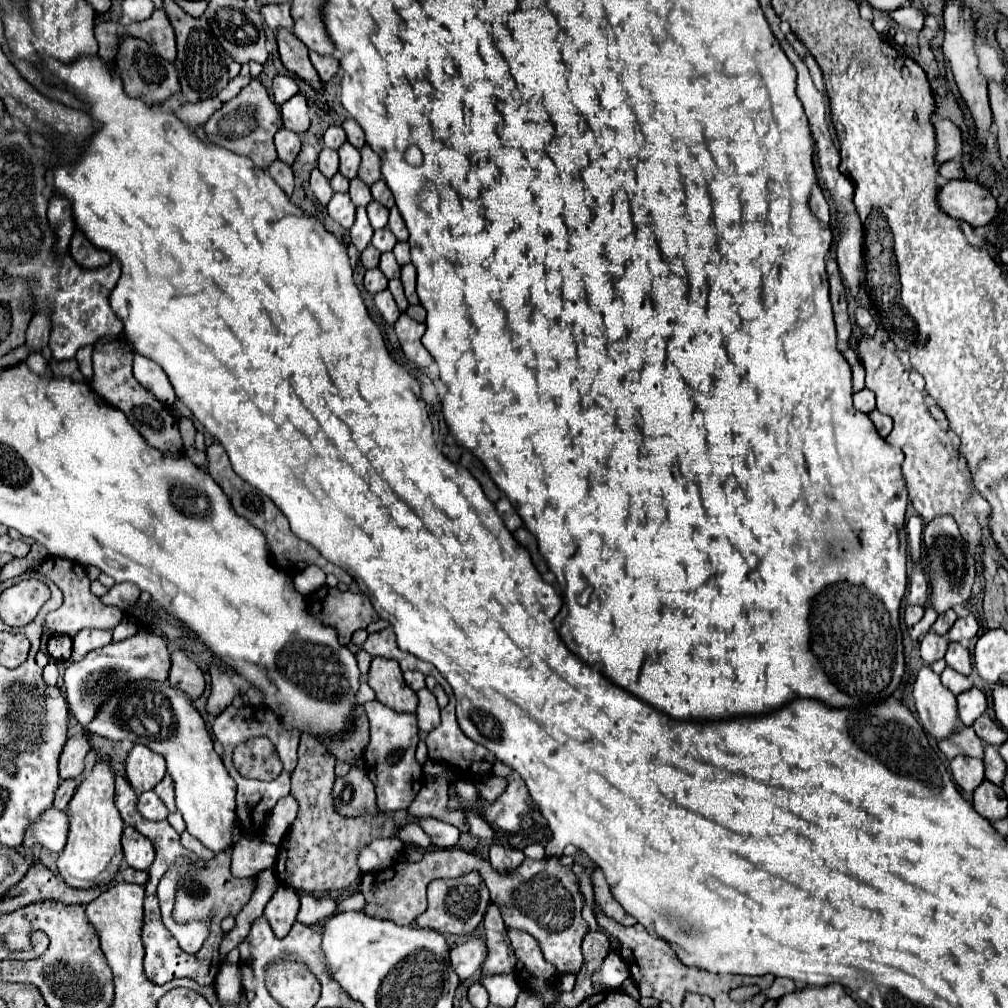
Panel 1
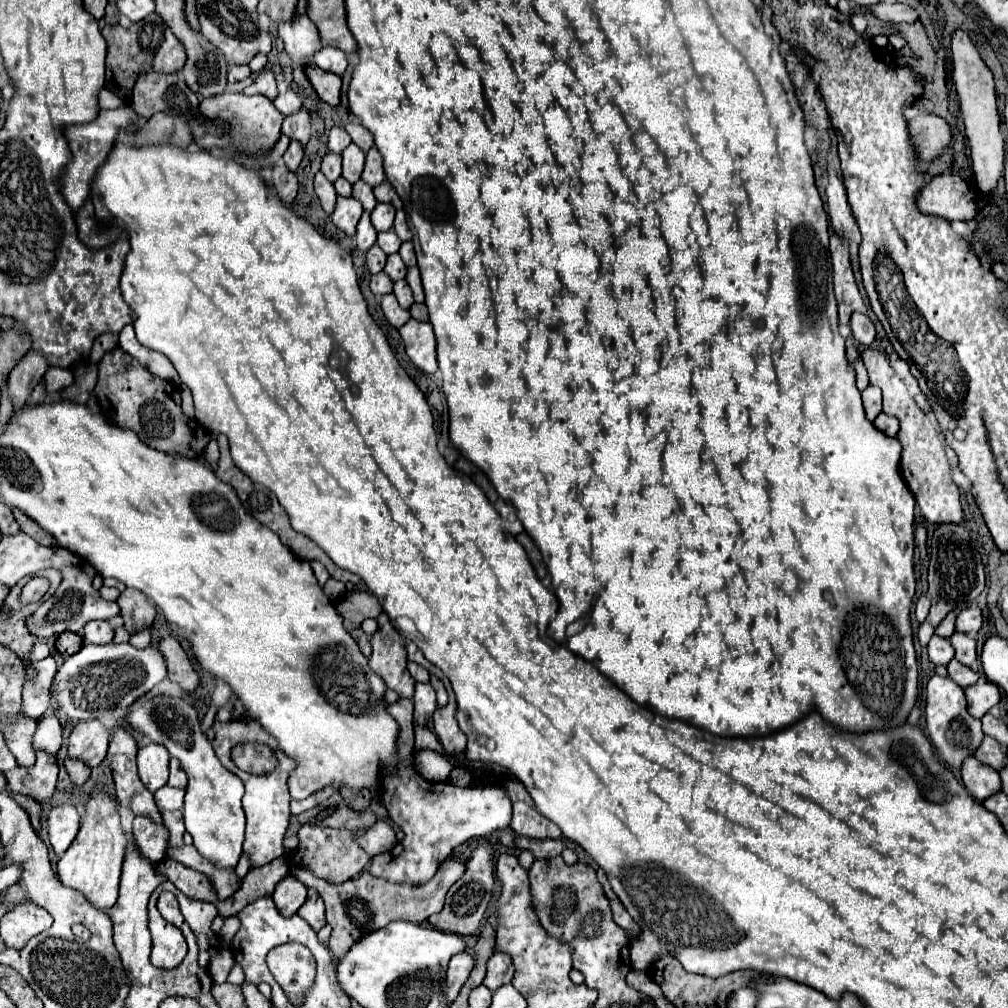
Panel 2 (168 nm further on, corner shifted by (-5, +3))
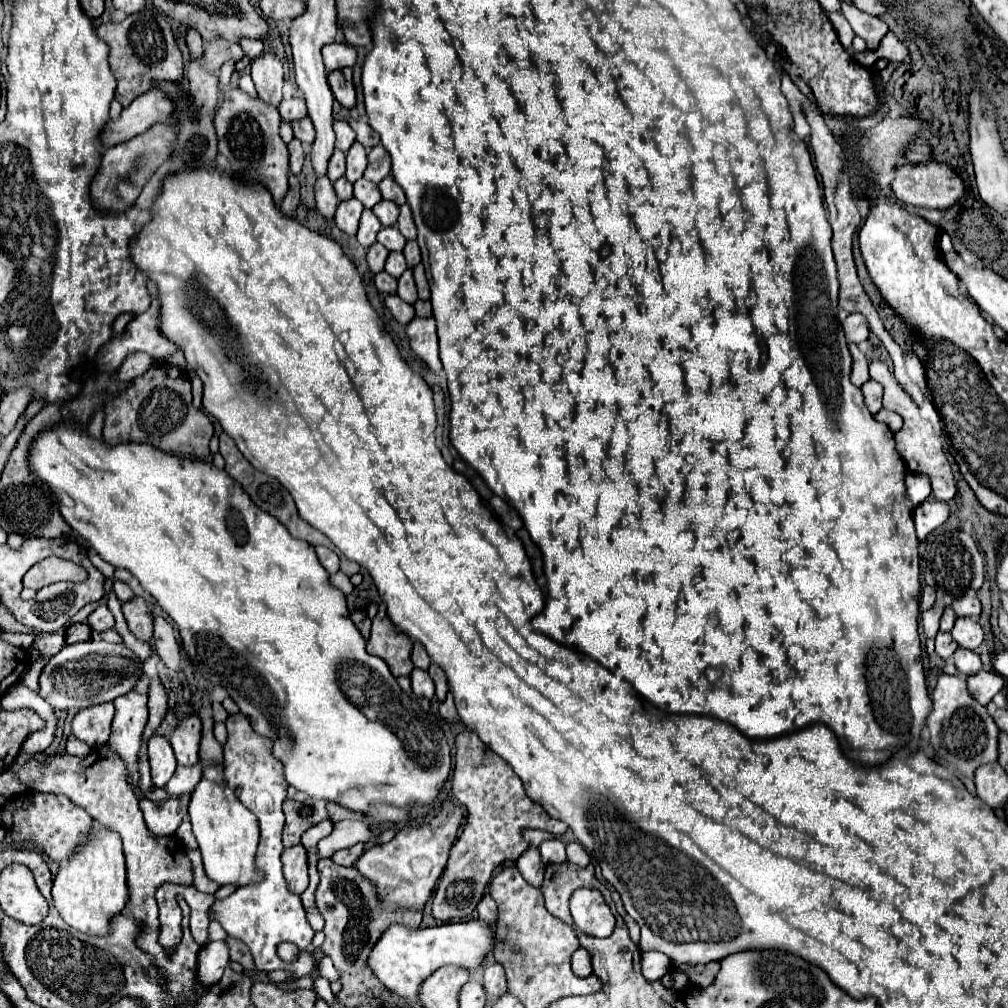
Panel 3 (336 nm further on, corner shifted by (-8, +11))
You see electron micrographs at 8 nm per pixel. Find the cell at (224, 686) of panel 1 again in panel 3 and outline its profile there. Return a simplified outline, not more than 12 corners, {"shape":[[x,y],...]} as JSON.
{"shape":[[202,720],[200,758],[204,764],[222,762],[222,746],[212,734],[214,720]]}

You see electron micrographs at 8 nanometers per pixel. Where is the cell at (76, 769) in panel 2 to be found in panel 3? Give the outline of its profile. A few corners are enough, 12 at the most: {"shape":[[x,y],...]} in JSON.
{"shape":[[70,734],[66,752],[86,756],[90,746]]}

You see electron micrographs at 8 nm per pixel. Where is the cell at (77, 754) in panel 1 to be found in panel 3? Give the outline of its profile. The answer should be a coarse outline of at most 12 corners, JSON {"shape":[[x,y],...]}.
{"shape":[[114,704],[84,708],[72,732],[94,748],[108,742]]}

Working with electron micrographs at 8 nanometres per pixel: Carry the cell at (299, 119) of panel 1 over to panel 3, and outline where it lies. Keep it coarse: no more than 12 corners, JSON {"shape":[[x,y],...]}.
{"shape":[[310,118],[292,124],[294,138],[312,144],[316,132]]}

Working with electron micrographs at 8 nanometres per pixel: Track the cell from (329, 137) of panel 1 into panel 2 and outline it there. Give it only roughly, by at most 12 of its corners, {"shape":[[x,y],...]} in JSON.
{"shape":[[341,126],[329,132],[329,150],[341,154],[351,136]]}

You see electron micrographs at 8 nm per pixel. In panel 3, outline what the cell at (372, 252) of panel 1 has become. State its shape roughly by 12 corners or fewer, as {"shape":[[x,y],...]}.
{"shape":[[378,242],[368,250],[368,266],[374,274],[384,270],[388,250]]}

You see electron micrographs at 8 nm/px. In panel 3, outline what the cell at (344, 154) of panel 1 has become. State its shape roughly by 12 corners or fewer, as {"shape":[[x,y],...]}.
{"shape":[[364,146],[346,152],[346,180],[354,184],[366,170]]}

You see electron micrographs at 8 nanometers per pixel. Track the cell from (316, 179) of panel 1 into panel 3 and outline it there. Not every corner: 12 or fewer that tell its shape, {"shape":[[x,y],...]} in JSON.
{"shape":[[328,176],[316,180],[316,210],[332,220],[340,200]]}

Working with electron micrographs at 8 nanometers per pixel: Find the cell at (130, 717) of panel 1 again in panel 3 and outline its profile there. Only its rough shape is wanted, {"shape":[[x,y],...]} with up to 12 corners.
{"shape":[[204,766],[190,822],[220,886],[258,884],[258,820]]}

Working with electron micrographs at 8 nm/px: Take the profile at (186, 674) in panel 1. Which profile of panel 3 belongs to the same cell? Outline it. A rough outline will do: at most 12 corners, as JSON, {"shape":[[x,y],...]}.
{"shape":[[154,618],[154,644],[170,670],[180,670],[174,628]]}

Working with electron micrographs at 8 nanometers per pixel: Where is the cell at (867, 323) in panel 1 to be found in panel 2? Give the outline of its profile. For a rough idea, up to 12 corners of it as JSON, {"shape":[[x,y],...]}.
{"shape":[[867,314],[851,316],[855,340],[863,346],[875,340],[875,326]]}

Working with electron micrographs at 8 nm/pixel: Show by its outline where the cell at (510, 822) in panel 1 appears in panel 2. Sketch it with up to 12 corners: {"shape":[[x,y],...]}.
{"shape":[[413,700],[399,724],[399,764],[379,780],[405,832],[369,872],[427,882],[469,838],[505,830],[503,786],[433,784],[413,768]]}

